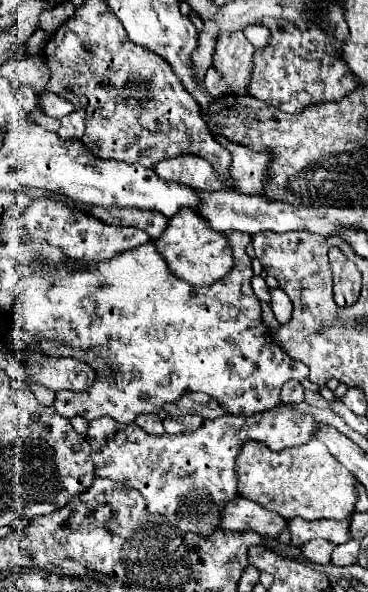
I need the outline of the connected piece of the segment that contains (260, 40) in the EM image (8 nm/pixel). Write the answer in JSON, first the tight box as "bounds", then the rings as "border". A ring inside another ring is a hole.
{"bounds":[243,24,269,48],"border":[[[257,24],[245,28],[243,34],[255,44],[255,48],[261,48],[261,46],[265,46],[269,42],[269,30],[263,28],[263,26],[257,26]]]}

